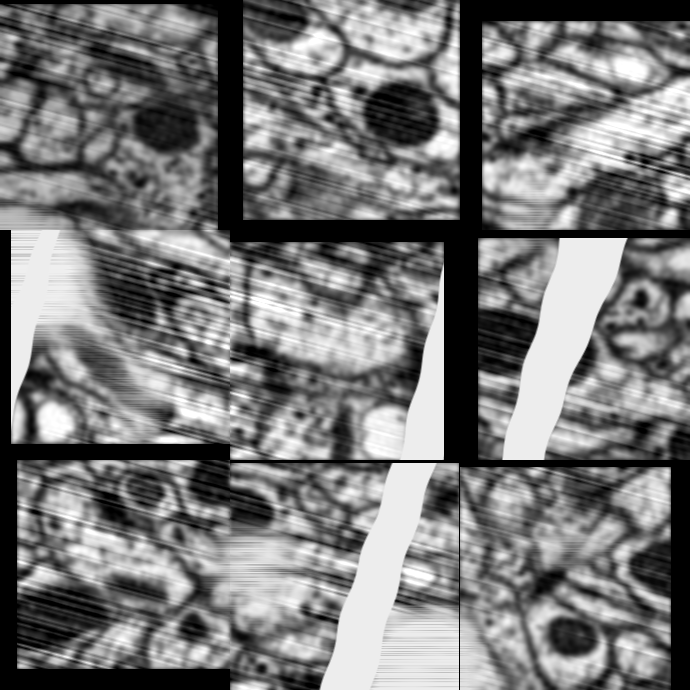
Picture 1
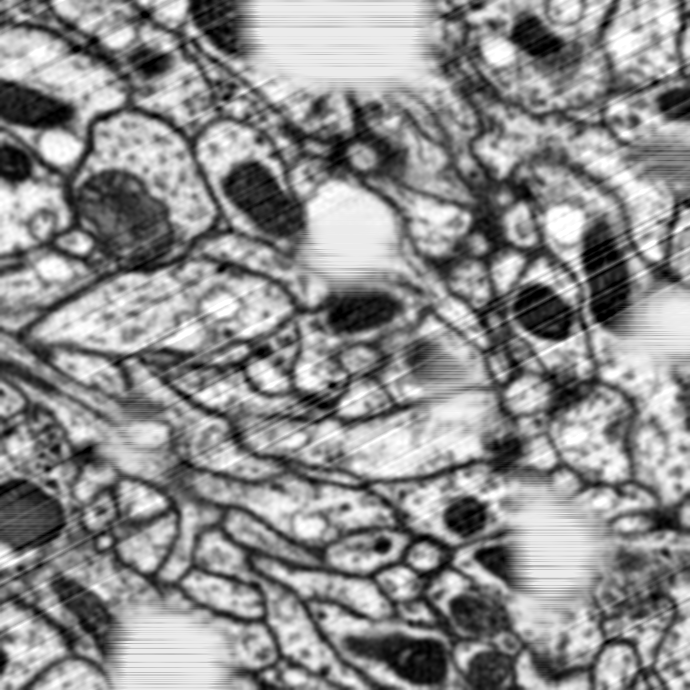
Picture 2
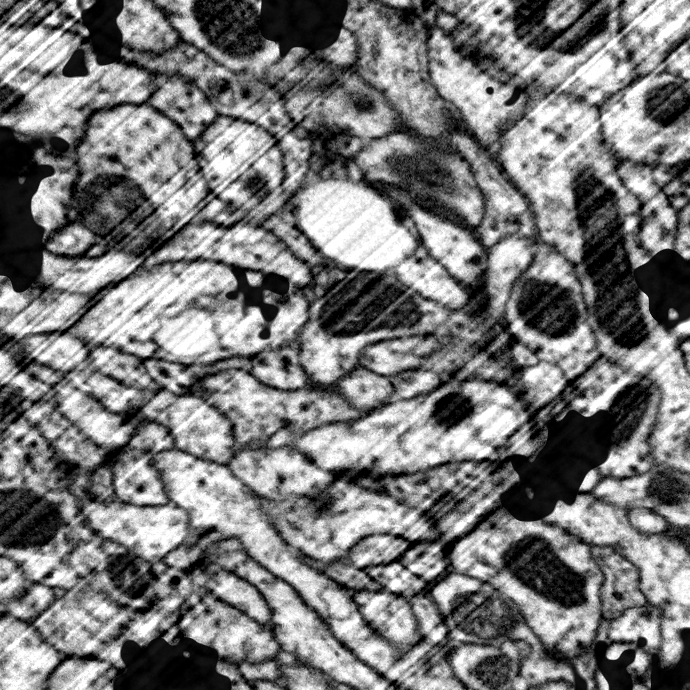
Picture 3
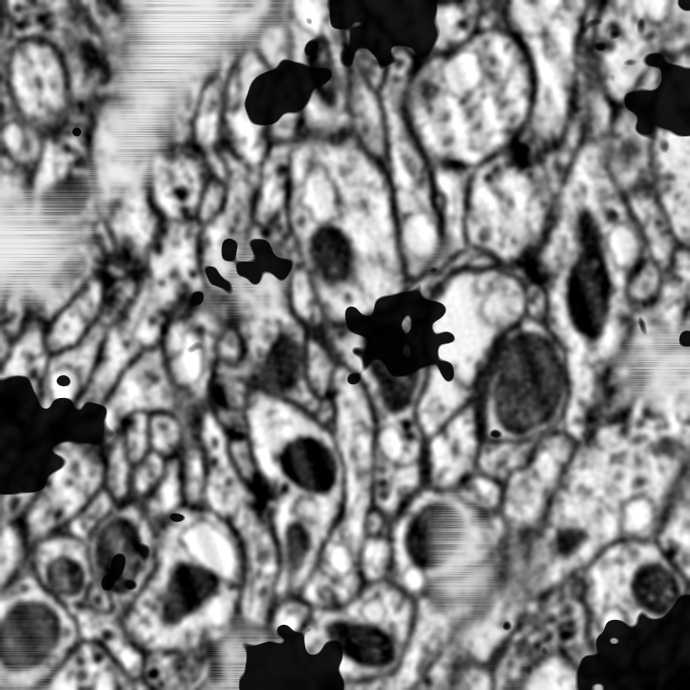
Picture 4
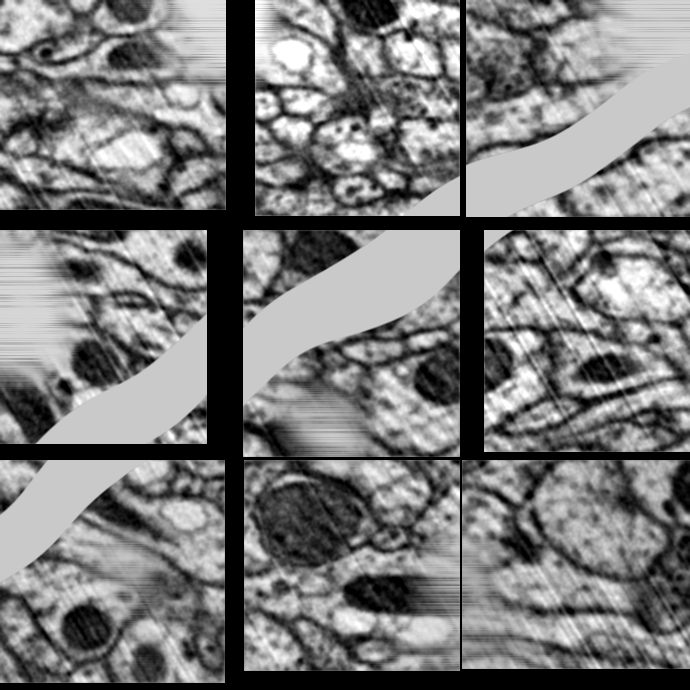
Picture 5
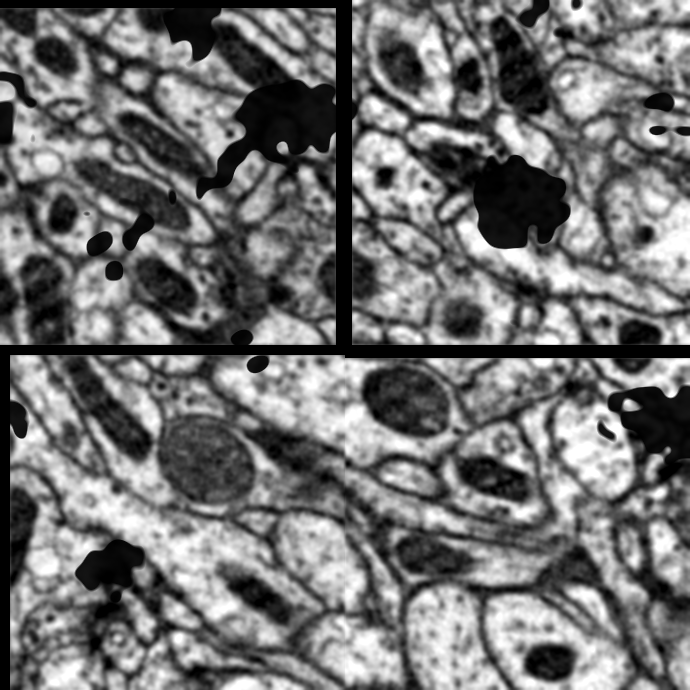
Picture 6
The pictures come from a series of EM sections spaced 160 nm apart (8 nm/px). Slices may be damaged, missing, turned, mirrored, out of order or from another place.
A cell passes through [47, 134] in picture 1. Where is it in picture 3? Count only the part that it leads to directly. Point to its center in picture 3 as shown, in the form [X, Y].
[135, 480]

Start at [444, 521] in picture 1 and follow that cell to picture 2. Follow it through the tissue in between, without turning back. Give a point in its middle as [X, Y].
[229, 597]

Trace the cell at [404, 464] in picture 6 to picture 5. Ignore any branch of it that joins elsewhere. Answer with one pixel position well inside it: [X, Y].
[553, 411]

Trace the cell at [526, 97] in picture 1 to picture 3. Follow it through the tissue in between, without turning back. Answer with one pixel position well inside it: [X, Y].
[258, 412]

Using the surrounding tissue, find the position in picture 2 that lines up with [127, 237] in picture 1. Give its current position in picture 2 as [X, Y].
[379, 214]

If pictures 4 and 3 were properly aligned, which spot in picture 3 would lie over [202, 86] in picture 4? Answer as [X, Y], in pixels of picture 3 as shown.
[59, 420]

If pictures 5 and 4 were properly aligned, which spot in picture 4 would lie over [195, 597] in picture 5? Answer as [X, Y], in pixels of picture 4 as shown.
[599, 475]

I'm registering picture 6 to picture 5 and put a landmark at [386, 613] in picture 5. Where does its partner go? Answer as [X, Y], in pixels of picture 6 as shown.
[226, 595]

